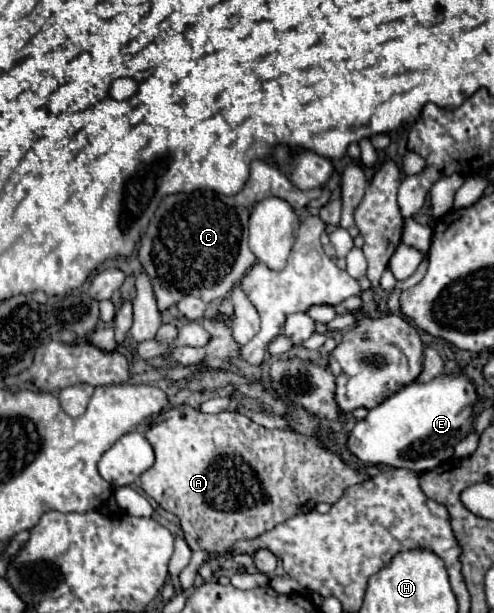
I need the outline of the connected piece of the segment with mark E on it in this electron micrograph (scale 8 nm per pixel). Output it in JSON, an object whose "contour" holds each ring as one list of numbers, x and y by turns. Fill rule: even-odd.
{"contour":[[438,375,430,383,410,383,390,399,370,409,348,435,346,447,362,463,430,471,452,457,452,449,474,427,470,411,476,401,474,385,462,375]]}

